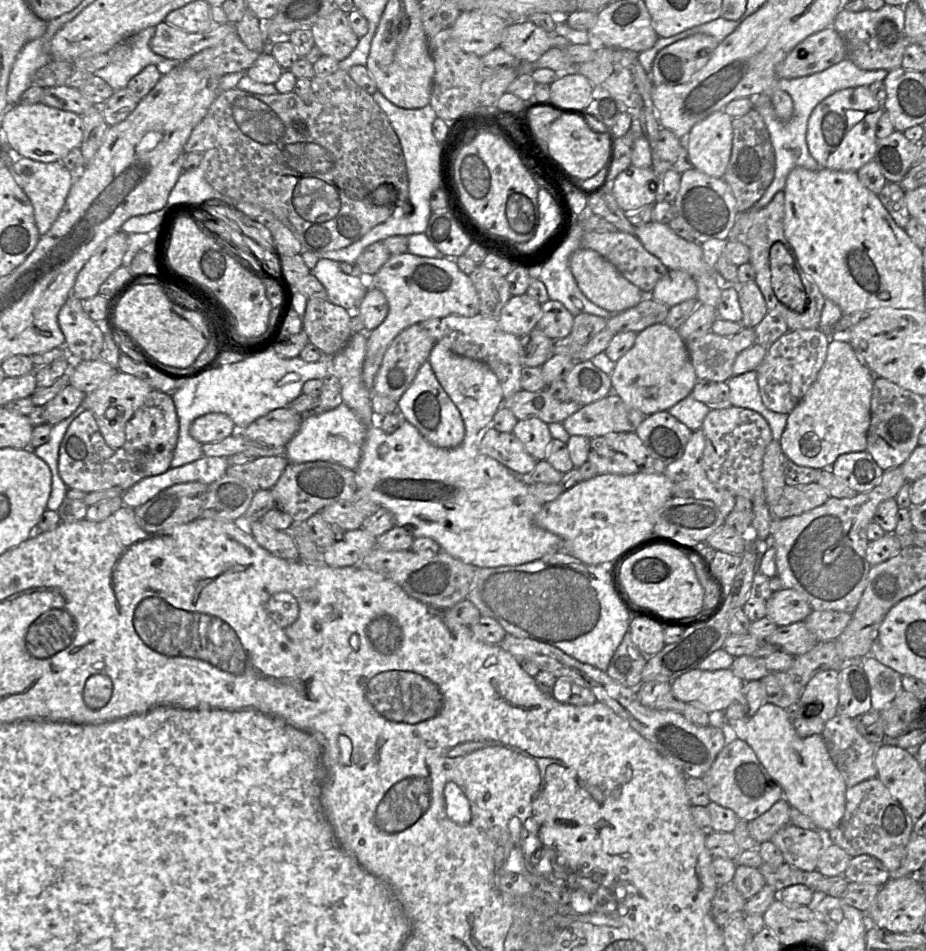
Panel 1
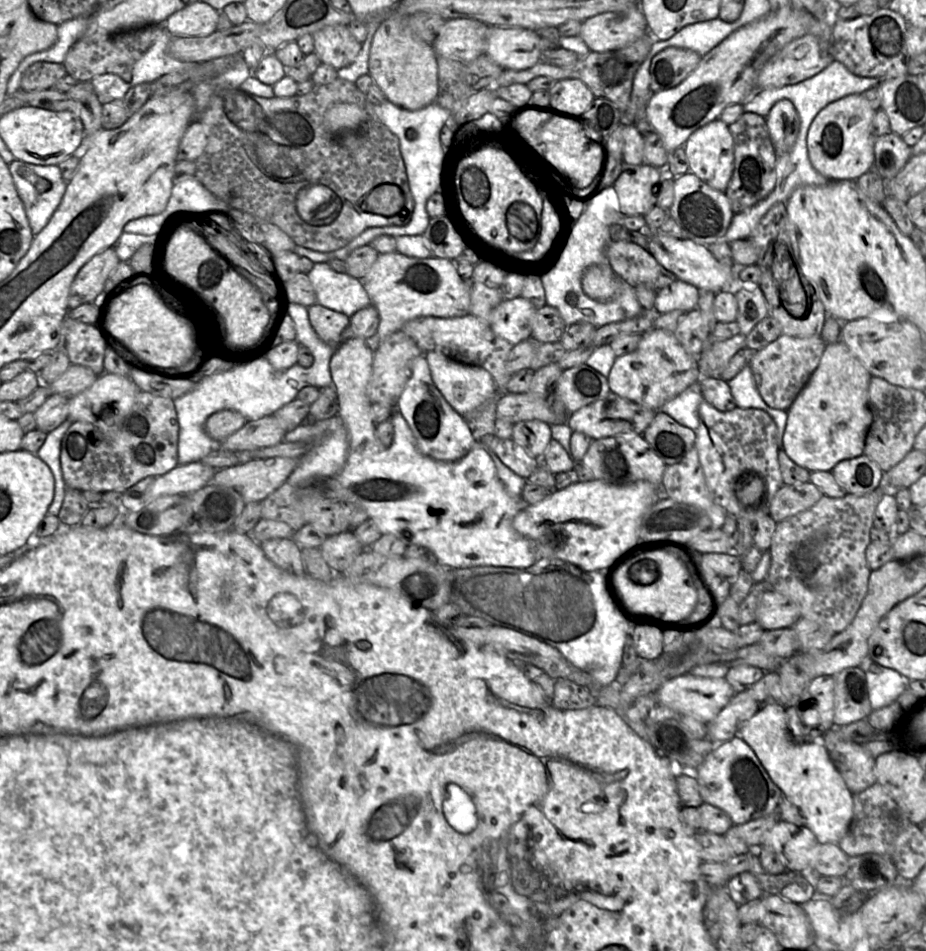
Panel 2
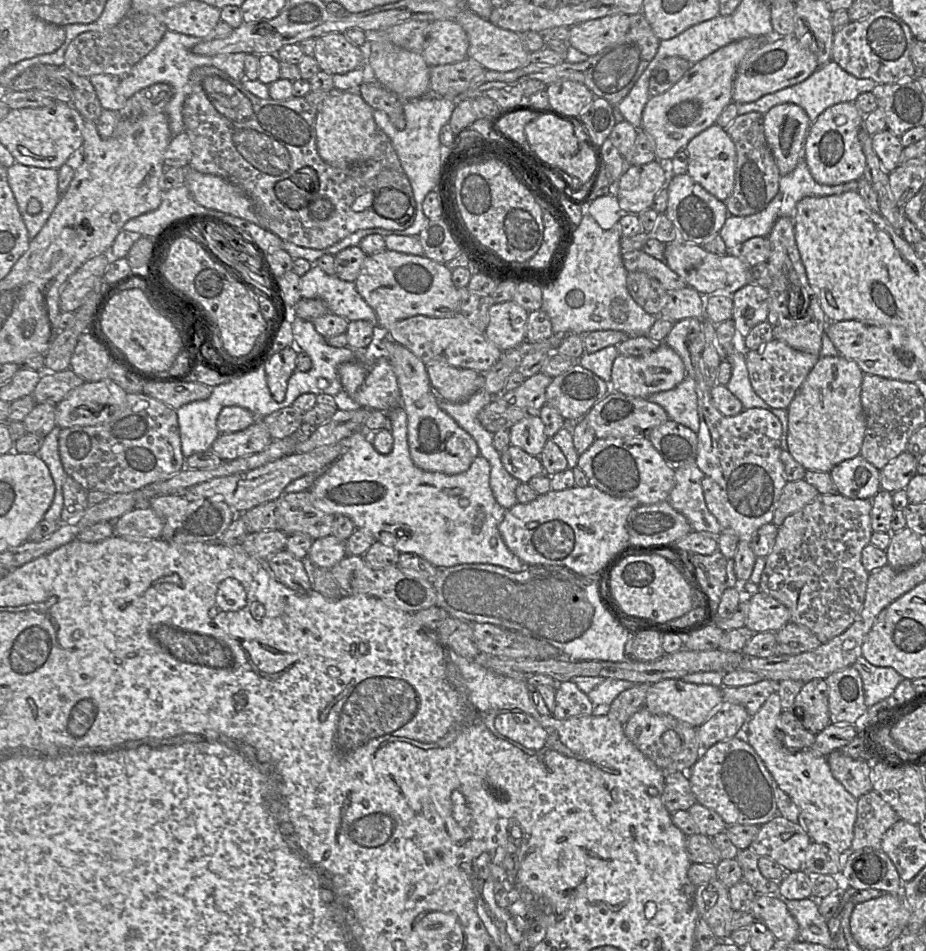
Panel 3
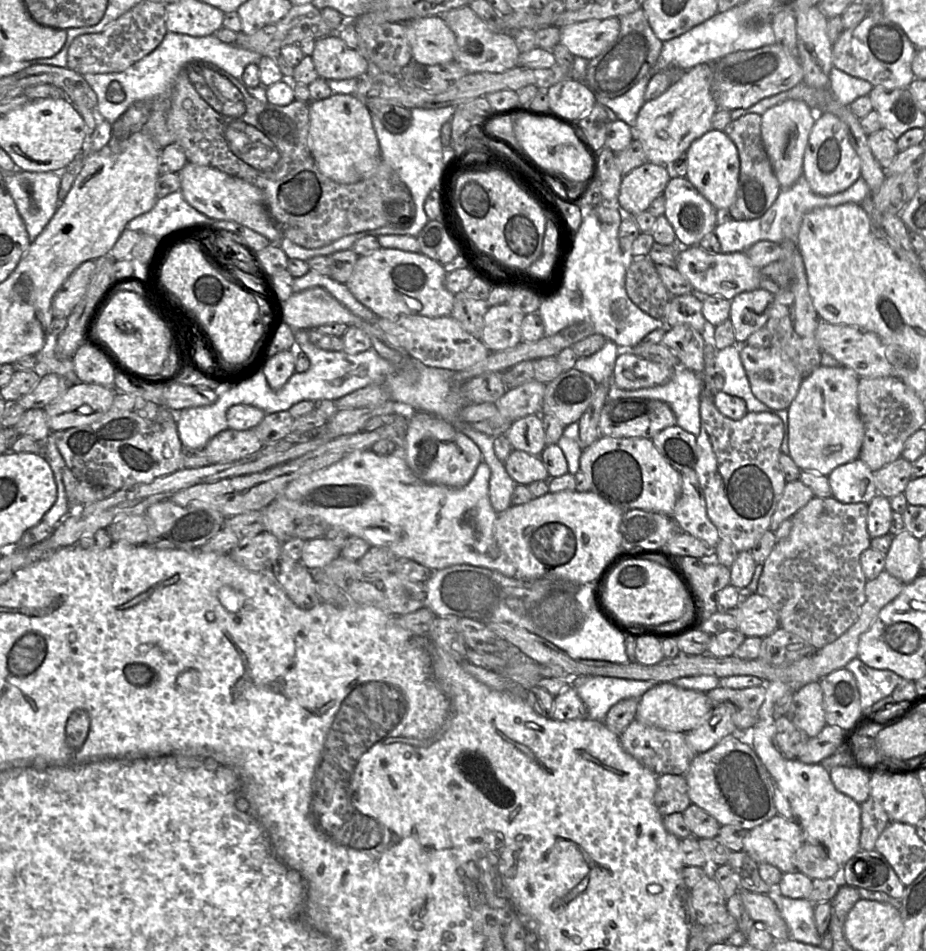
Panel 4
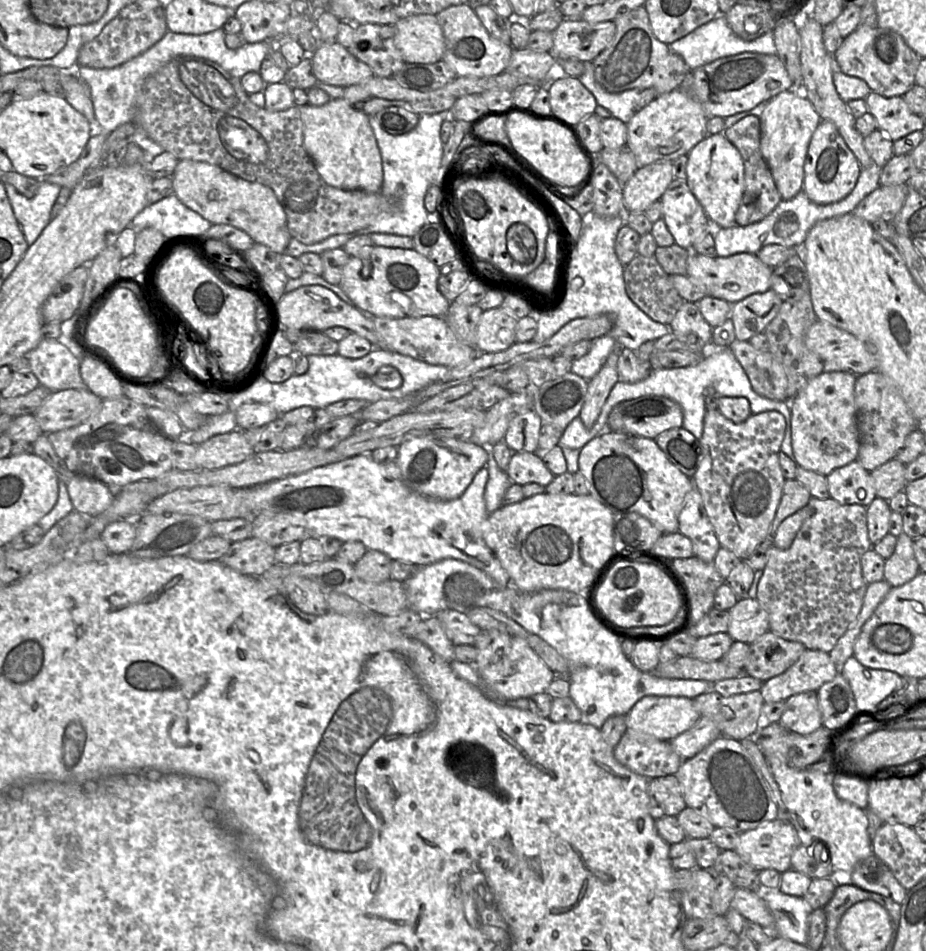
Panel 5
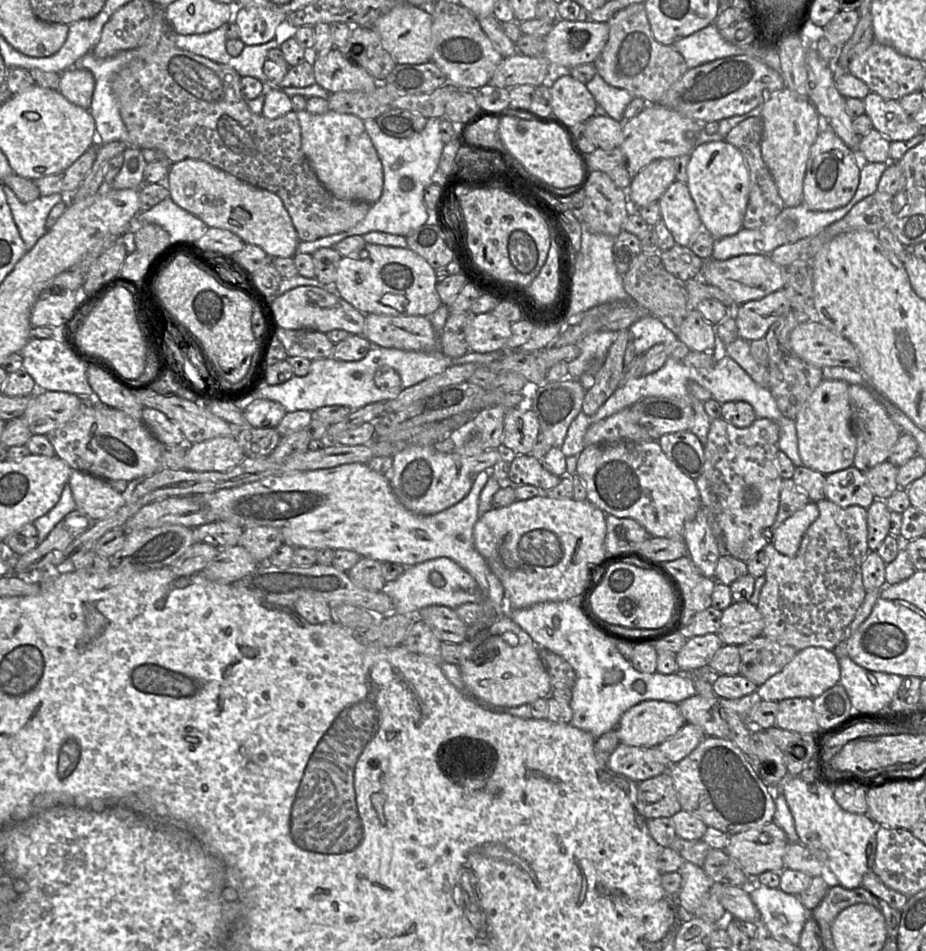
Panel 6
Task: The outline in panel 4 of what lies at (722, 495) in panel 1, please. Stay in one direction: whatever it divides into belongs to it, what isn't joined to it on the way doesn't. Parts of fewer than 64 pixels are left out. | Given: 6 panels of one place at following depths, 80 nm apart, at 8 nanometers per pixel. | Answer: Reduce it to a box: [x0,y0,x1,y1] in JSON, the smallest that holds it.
[671,469,720,549]

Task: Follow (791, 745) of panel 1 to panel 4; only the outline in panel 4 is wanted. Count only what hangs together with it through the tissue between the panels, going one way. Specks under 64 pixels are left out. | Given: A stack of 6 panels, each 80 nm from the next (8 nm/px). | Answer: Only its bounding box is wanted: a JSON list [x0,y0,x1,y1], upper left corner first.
[737,681,861,866]

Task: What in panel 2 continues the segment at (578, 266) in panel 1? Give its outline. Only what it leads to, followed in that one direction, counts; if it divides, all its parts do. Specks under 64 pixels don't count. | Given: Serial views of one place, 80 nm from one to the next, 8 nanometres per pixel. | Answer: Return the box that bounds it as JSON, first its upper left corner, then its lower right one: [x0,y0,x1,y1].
[581,264,623,302]

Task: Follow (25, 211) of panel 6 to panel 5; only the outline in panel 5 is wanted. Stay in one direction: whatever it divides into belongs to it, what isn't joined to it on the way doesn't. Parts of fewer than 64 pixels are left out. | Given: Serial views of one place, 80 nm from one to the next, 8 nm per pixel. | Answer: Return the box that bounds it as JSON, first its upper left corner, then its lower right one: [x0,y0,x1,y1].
[4,179,61,245]

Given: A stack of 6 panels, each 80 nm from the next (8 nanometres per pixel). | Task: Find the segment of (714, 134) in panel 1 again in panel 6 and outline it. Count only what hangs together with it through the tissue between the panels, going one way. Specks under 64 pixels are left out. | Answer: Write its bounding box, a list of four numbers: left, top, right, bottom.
[687,140,750,239]

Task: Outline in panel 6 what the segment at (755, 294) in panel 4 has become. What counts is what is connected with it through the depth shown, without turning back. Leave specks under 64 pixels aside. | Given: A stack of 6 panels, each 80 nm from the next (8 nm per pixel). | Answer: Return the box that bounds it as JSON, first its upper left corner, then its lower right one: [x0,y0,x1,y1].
[732,289,791,342]

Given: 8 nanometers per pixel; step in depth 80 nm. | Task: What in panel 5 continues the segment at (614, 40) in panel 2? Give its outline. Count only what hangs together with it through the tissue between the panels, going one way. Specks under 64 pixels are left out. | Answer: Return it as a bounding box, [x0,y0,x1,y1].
[552,18,616,61]

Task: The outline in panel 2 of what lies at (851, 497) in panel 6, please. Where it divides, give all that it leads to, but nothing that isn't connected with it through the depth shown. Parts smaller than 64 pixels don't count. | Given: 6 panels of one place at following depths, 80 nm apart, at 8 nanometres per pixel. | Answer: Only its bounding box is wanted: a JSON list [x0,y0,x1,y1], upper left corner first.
[831,454,885,496]

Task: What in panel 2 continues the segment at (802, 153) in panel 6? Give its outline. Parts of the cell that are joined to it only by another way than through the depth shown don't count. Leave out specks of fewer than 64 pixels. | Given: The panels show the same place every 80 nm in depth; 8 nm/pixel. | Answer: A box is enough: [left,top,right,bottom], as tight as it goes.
[766,99,800,156]

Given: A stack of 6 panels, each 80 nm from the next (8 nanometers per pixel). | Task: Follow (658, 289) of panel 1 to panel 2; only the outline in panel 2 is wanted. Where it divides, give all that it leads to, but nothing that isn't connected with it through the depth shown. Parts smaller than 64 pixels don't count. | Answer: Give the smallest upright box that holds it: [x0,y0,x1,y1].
[655,279,701,313]

